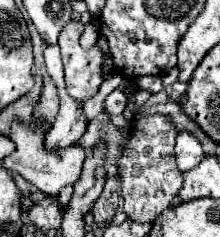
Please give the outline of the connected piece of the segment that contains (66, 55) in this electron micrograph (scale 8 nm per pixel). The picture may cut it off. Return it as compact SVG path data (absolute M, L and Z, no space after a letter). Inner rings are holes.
M68 22L58 38L58 44L62 48L62 62L66 68L66 92L78 102L86 102L98 92L102 84L104 62L98 46L84 50L78 44L82 30L82 22Z

